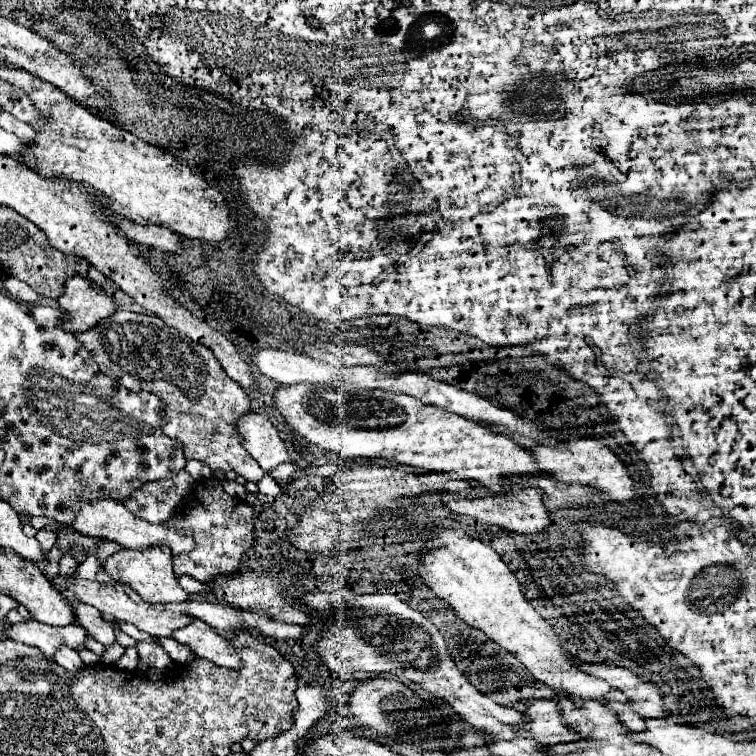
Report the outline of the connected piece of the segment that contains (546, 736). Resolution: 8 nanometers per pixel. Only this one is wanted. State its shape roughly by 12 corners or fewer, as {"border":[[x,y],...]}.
{"border":[[554,699],[534,701],[526,715],[542,745],[580,741]]}

